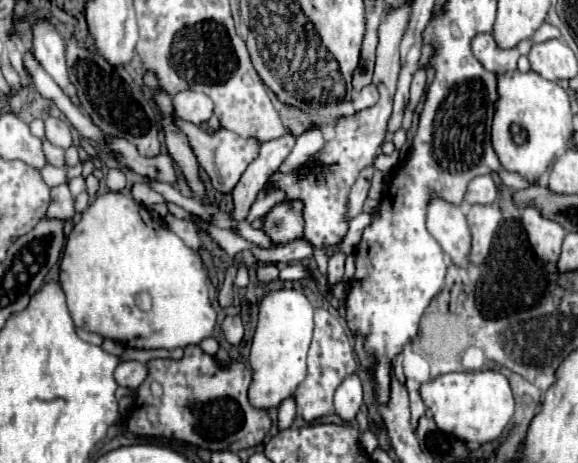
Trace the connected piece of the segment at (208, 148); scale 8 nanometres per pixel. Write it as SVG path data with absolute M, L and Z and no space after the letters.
M176 119L176 125L180 125L180 129L188 135L190 139L190 145L200 161L200 167L208 173L212 185L216 191L220 193L232 193L232 189L236 187L236 183L240 181L242 173L246 171L246 167L258 157L260 153L260 141L250 137L250 139L244 139L232 131L226 131L226 129L216 129L212 133L206 133L204 129L198 129L196 125L192 123L186 123L186 121L180 121Z

